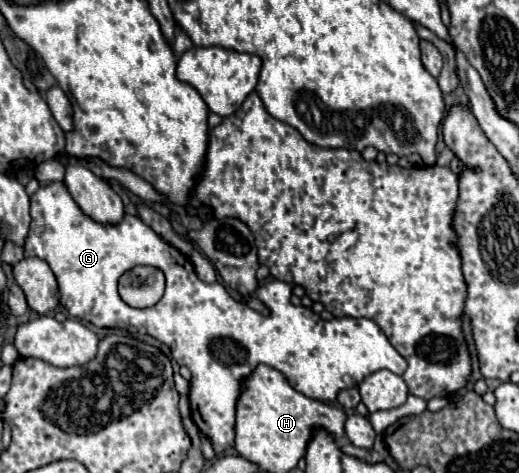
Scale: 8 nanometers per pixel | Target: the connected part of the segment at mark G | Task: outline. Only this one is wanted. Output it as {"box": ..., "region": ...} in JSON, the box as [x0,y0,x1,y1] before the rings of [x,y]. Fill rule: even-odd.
{"box":[24,183,406,453],"region":[[[50,183],[46,187],[40,187],[34,195],[30,195],[30,217],[32,217],[32,229],[26,237],[24,255],[40,257],[50,265],[52,273],[58,279],[60,303],[62,307],[66,307],[66,311],[72,317],[88,321],[94,327],[108,327],[108,329],[136,327],[140,331],[144,329],[148,335],[152,335],[154,339],[170,347],[172,359],[178,365],[186,365],[190,369],[192,419],[198,425],[198,429],[212,441],[216,453],[222,453],[234,445],[238,393],[242,389],[244,379],[260,363],[278,369],[296,391],[318,401],[336,401],[338,391],[358,385],[366,375],[378,369],[388,369],[396,375],[402,375],[406,371],[404,357],[390,345],[390,341],[374,321],[354,319],[354,317],[324,321],[312,309],[306,309],[302,305],[300,307],[292,305],[290,303],[292,285],[284,281],[270,281],[256,291],[256,297],[272,311],[266,317],[250,309],[248,305],[234,301],[218,281],[214,283],[200,281],[190,257],[180,253],[176,247],[168,245],[158,233],[154,233],[148,225],[144,225],[140,217],[126,213],[120,223],[96,223],[76,205],[76,201],[66,191],[64,183]],[[136,265],[156,267],[166,277],[166,289],[162,299],[156,305],[146,309],[134,309],[126,305],[118,295],[118,277],[122,277],[126,271],[134,269]]]}

